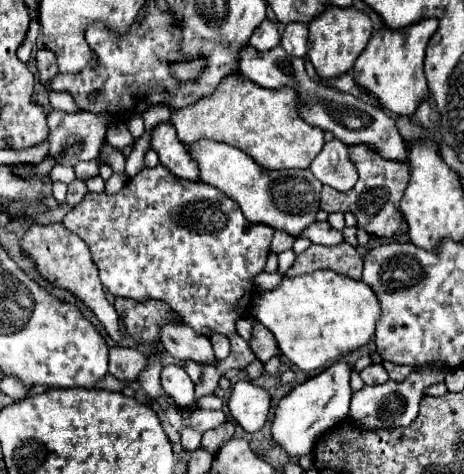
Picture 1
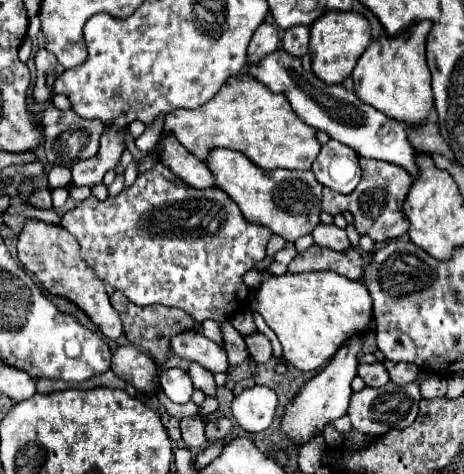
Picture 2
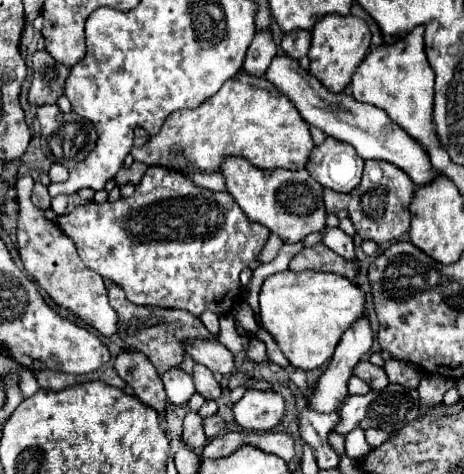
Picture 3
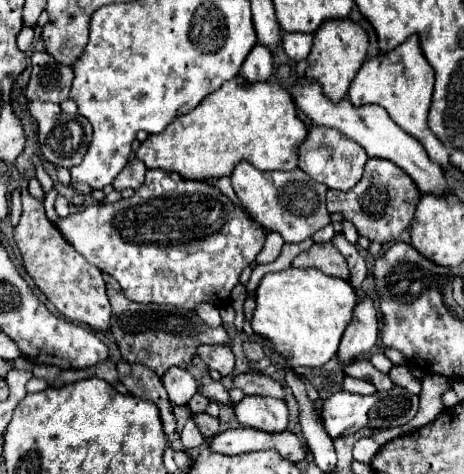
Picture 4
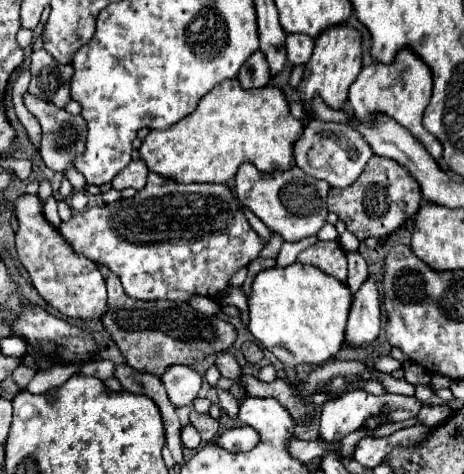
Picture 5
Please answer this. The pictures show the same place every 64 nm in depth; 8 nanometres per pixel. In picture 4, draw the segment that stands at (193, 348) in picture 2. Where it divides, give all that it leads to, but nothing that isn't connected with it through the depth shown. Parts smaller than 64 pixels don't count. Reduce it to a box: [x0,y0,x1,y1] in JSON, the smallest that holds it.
[198,346,234,376]

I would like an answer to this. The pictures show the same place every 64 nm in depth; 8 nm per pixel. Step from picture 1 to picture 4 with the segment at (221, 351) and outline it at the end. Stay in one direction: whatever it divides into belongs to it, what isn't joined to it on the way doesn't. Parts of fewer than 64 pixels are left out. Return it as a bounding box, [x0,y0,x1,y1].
[196,304,222,326]

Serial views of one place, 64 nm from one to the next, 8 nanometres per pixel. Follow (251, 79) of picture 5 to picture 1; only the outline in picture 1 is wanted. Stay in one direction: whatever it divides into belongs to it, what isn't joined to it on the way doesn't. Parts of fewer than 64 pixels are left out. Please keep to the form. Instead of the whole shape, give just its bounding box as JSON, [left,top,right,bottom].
[248,20,280,52]

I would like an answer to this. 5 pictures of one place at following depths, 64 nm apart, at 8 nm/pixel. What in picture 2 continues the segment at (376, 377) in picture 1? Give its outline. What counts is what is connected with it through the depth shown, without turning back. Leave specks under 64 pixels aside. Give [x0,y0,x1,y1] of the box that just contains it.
[358,362,390,388]

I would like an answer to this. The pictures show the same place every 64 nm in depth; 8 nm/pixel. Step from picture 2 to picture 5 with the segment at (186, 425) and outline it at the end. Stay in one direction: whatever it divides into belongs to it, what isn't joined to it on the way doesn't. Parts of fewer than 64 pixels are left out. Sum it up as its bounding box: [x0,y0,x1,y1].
[182,424,202,448]

